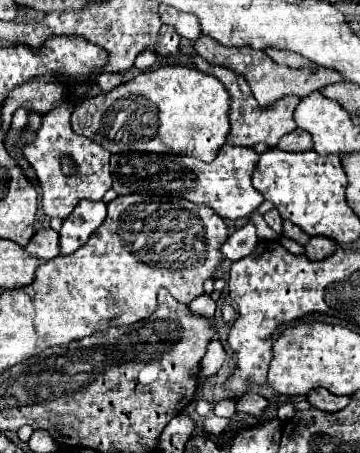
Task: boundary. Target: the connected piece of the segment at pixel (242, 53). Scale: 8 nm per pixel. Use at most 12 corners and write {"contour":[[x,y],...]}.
{"contour":[[208,35],[198,57],[242,75],[260,105],[306,97],[342,77],[326,67],[290,69],[252,47]]}

